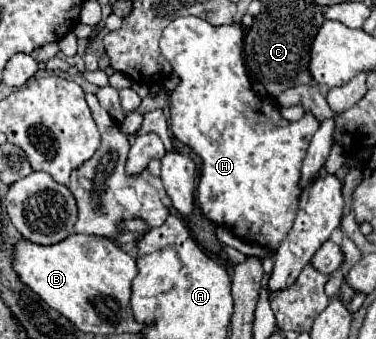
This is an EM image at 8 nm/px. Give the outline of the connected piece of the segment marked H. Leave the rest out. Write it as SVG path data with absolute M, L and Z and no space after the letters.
M176 17L164 29L160 51L180 77L180 85L170 101L170 131L202 159L196 195L202 213L246 243L276 249L292 229L300 199L300 165L306 155L306 145L320 123L312 115L304 115L298 123L290 123L280 117L270 97L260 97L252 91L242 59L242 37L240 25L214 27L198 17Z

